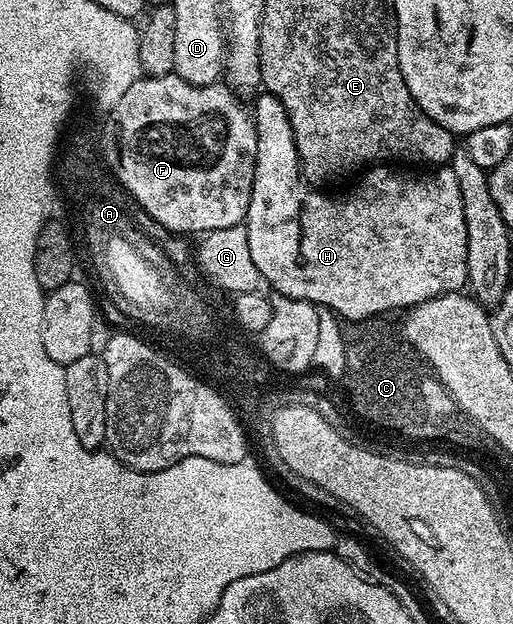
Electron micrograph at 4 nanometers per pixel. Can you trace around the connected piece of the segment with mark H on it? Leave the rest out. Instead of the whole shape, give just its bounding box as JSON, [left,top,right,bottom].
[244,92,468,323]

